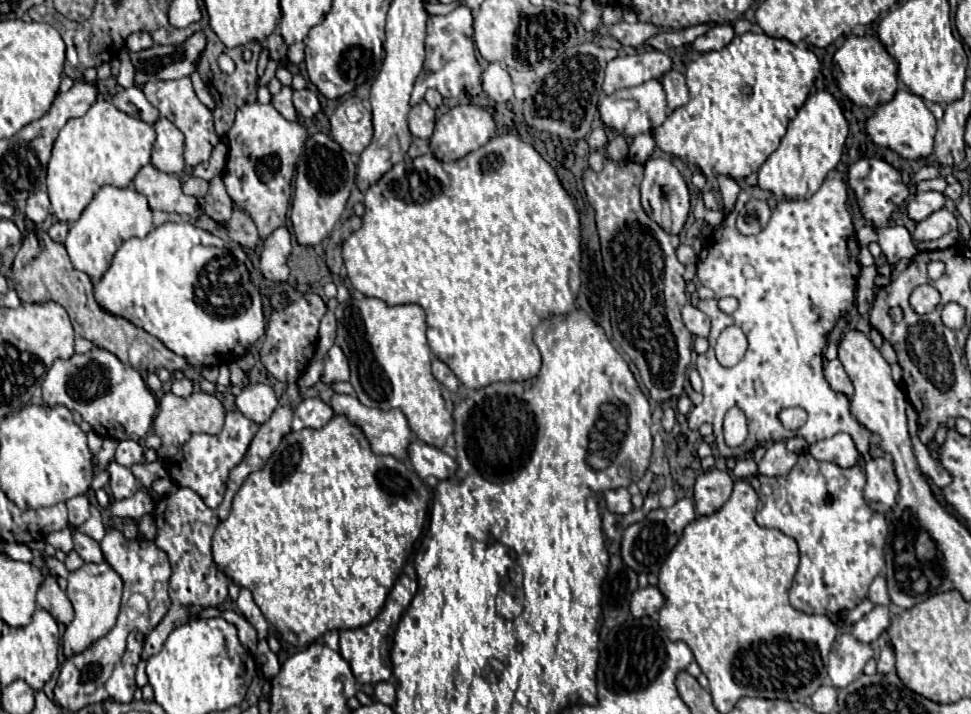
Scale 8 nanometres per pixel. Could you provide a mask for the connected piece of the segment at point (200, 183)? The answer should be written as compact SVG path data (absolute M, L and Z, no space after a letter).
M188 177L188 179L182 183L182 191L184 191L186 195L192 195L192 197L204 197L206 191L208 191L208 181L198 179L198 177Z

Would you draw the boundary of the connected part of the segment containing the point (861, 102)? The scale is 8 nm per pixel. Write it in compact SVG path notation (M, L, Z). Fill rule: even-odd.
M846 37L844 45L834 55L836 71L838 71L838 87L840 91L850 97L858 107L876 109L894 99L898 91L898 63L894 57L888 55L884 45L872 37Z

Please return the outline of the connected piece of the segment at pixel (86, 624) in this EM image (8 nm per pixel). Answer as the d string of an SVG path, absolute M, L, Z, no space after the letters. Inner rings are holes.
M50 557L44 561L44 567L50 567L50 571L58 577L64 577L68 581L68 599L74 605L74 619L66 625L64 633L64 653L66 657L76 655L84 651L92 641L104 637L108 633L118 617L120 611L120 597L122 597L122 579L120 575L104 561L104 563L84 563L78 571L66 571L64 567L56 569L56 559Z

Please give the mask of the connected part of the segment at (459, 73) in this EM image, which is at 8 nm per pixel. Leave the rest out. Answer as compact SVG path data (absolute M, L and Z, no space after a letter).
M460 5L448 15L428 17L428 25L426 25L426 61L424 61L423 69L414 83L410 105L418 105L424 99L424 93L430 88L440 91L443 98L458 97L461 93L467 94L468 88L476 90L476 87L478 88L477 95L481 94L483 92L482 72L483 70L476 57L476 51L474 51L474 41L472 41L472 13L470 13L470 9Z

